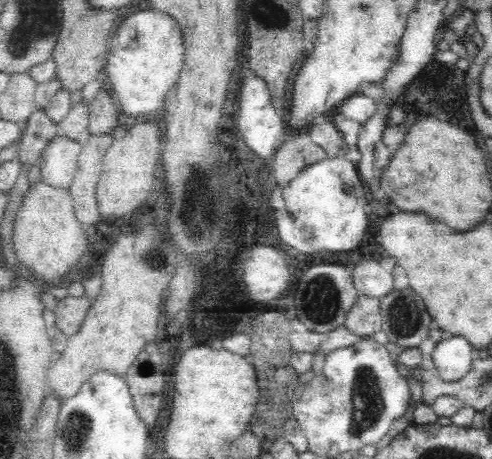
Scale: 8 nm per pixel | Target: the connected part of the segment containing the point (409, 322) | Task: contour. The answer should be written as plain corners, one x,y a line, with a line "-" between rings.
408,286
402,290
394,289
390,294
379,299
381,306
381,330
386,334
389,342
401,349
417,348
420,342
427,337
432,317
423,305
422,299

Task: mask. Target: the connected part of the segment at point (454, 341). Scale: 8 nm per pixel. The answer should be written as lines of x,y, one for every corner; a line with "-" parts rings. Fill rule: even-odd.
451,337
438,342
431,352
439,378
445,382
461,382
470,370
473,348
463,338

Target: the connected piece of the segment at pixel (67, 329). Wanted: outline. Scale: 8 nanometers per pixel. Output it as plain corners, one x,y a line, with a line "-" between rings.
67,295
63,299
58,299
57,306
53,310
57,320
56,326
68,336
78,332
91,303
92,300
86,297
74,298

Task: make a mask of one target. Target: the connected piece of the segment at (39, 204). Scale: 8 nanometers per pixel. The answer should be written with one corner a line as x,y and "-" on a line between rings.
44,177
29,183
14,214
12,230
13,248
20,264
48,281
66,274
87,248
87,236
75,218
70,187
54,185

